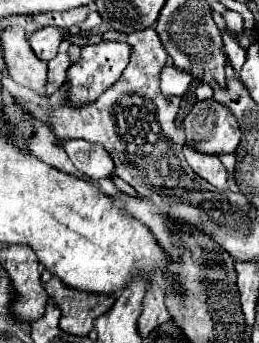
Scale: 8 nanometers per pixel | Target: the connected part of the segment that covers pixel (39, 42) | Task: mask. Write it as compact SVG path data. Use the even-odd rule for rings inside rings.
M43 27L29 37L31 49L43 61L51 61L57 55L61 41L63 41L63 33L57 27Z

